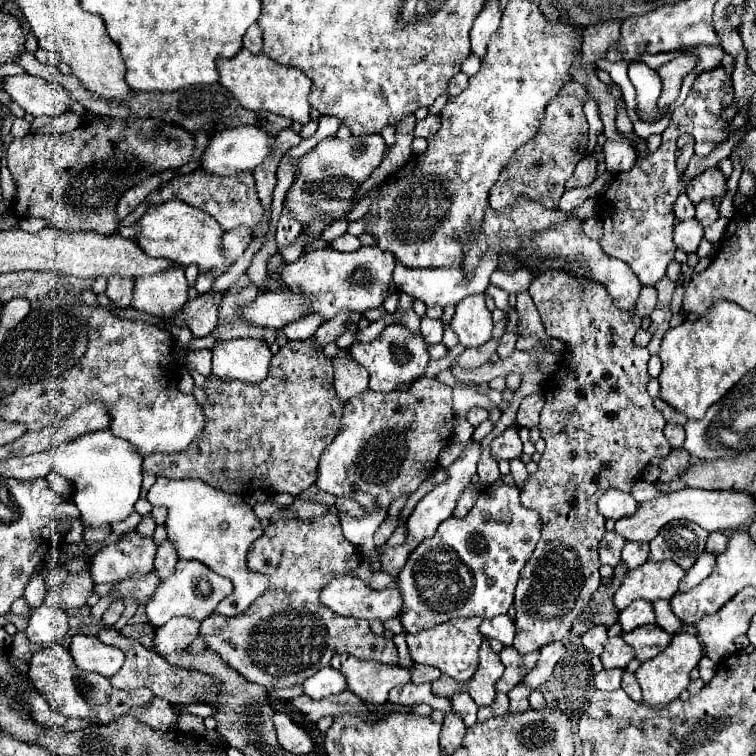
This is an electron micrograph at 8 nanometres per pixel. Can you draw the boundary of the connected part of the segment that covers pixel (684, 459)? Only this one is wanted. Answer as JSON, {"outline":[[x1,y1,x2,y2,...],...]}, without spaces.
{"outline":[[672,450,666,458,664,458,664,462,660,464,660,482,664,482,664,484,668,484,668,482,672,482,682,470,686,470,690,466,690,454,686,452,686,450]]}

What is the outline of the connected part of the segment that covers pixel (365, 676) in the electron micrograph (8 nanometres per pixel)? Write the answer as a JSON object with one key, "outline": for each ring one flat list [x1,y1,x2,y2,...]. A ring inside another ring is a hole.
{"outline":[[334,654,330,666,346,676,350,692,374,706,382,706,394,686,410,682,410,672,402,666,394,668,374,660,354,660,354,656,346,654]]}

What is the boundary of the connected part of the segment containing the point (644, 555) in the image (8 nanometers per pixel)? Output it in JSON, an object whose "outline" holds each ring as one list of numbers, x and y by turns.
{"outline":[[626,542,622,548,622,562,634,570,648,560,648,544,646,542]]}

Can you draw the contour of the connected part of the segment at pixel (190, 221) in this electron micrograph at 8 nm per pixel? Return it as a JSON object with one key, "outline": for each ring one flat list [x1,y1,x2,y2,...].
{"outline":[[168,200,164,204,150,206,140,216,136,226,140,228,140,232,136,236,136,244,152,258,168,258,182,266,196,264,200,268,200,272,214,270,216,276,224,274,232,266,230,262,226,262,226,258,222,256,222,250,220,250,220,240,224,234,220,224,212,216,208,216,180,200]]}

